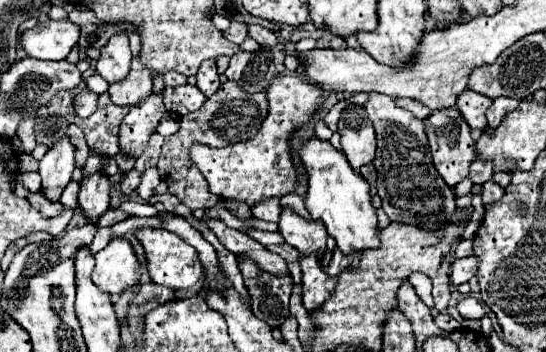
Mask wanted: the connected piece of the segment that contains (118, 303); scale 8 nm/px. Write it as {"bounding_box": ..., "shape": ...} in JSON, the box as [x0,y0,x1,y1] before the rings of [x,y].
{"bounding_box":[113,285,139,321],"shape":[[[135,285],[133,289],[121,293],[119,297],[113,299],[113,307],[115,307],[115,313],[117,313],[117,319],[119,321],[125,321],[125,315],[127,315],[127,309],[129,309],[129,301],[133,299],[133,295],[139,291],[139,285]]]}

